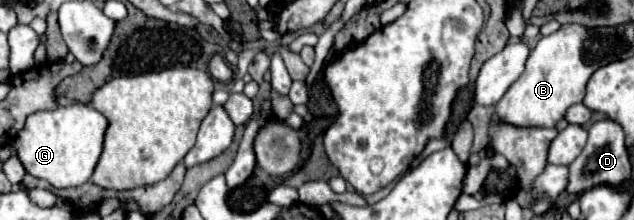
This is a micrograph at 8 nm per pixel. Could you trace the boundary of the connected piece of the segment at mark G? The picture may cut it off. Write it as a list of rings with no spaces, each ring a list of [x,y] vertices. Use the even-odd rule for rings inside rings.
[[[90,104],[60,106],[28,116],[24,128],[16,136],[18,158],[26,172],[50,182],[54,188],[72,188],[90,180],[94,166],[102,154],[108,120]]]

